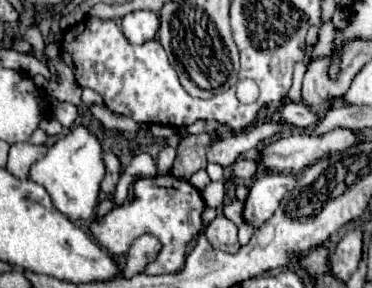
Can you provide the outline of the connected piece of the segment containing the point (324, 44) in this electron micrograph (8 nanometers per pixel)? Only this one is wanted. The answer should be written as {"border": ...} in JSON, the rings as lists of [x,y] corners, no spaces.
{"border":[[[326,20],[322,26],[320,26],[320,38],[318,38],[318,44],[312,48],[310,52],[310,58],[316,58],[316,56],[326,56],[332,48],[334,48],[334,22],[332,20]]]}

